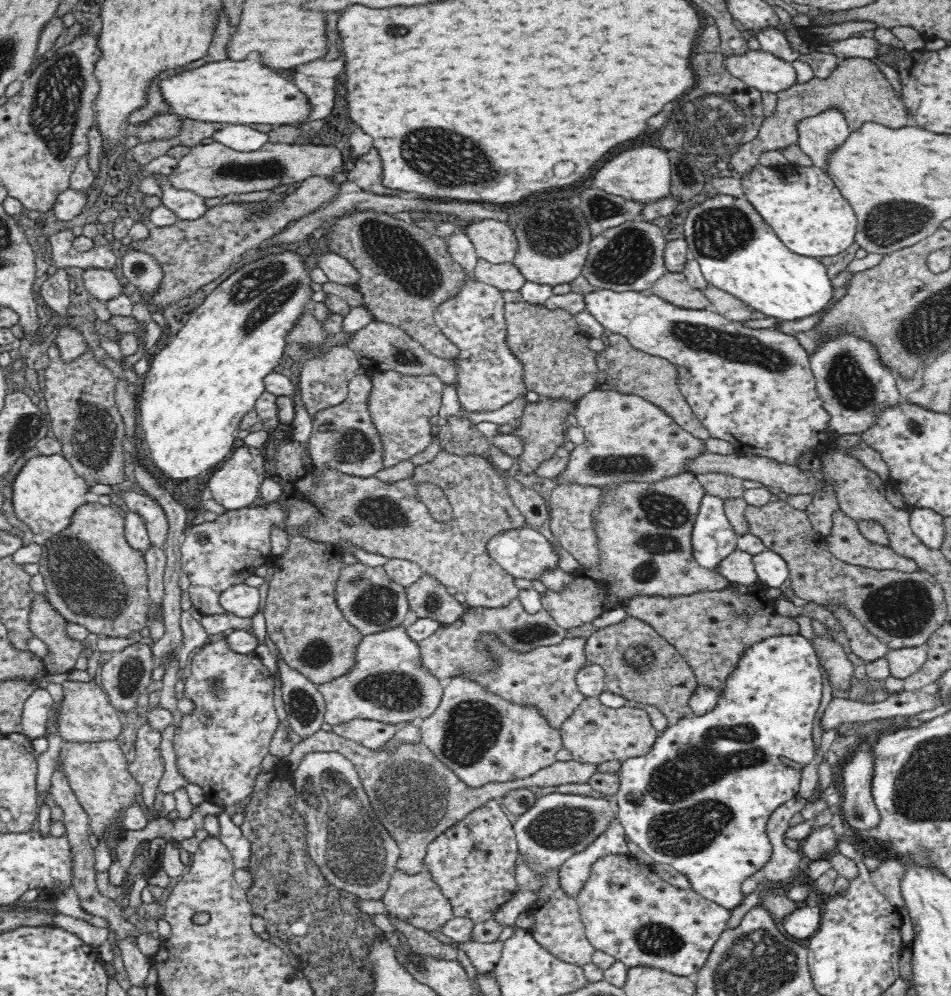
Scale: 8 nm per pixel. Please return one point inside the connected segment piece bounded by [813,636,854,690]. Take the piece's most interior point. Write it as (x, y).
(833, 658)

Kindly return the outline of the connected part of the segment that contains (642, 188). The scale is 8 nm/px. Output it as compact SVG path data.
M634 146L608 160L594 174L594 186L608 194L636 200L638 203L655 203L671 194L671 161L668 154L656 146Z

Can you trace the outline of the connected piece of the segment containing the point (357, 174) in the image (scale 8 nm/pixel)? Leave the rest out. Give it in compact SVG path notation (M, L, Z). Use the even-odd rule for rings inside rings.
M372 150L365 155L362 155L355 162L354 169L347 173L347 180L356 183L365 191L378 195L399 195L400 191L393 191L390 188L385 188L383 184L383 164L380 162L378 152Z

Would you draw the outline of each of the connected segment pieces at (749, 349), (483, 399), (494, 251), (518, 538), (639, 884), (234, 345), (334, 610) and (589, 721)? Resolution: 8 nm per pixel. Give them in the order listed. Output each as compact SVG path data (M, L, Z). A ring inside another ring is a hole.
M599 289L585 294L585 306L587 312L590 312L606 330L626 337L634 348L647 352L652 356L659 356L669 360L675 365L680 393L683 394L686 403L692 408L696 418L708 430L711 438L730 442L734 447L735 454L764 457L778 463L793 465L802 454L806 453L817 454L822 458L822 454L829 451L831 443L836 442L836 436L826 427L829 425L830 417L828 412L825 412L824 404L821 403L817 395L816 379L810 366L809 353L798 343L798 339L791 334L784 334L775 328L748 327L745 322L731 321L724 318L724 316L712 310L711 307L690 309L676 306L652 293L645 296L642 292L636 291L614 292Z
M465 271L462 290L435 309L436 325L460 349L459 355L453 359L458 362L455 390L460 405L475 414L500 410L528 392L523 379L524 367L505 340L505 304L499 288L480 282Z
M486 218L472 222L465 230L478 258L492 264L512 263L518 250L515 232L506 221Z
M525 526L516 530L502 532L493 537L488 542L487 549L490 558L500 564L509 575L532 580L532 578L540 579L542 570L558 566L558 554L556 554L550 543L536 529Z
M629 853L604 854L604 856L598 856L598 858L592 862L588 881L583 885L582 890L579 891L576 900L578 900L581 919L585 926L585 936L595 951L609 954L613 956L616 961L624 963L627 967L659 968L673 975L683 977L693 977L694 974L704 966L708 955L711 954L714 944L719 940L719 937L723 935L724 930L728 929L728 920L731 918L730 909L723 908L721 905L700 897L697 892L694 892L692 889L680 889L672 884L668 884L668 882L664 881L654 872L653 868L650 868L644 863L640 863L636 858L630 856Z
M280 252L280 254L268 254L268 256L264 256L264 258L260 258L258 262L251 262L250 264L246 264L240 268L237 272L233 273L232 276L229 276L224 282L221 282L215 289L212 289L212 292L208 293L208 296L205 297L204 302L196 308L194 312L189 316L189 319L183 324L183 327L175 334L174 338L172 338L172 342L167 344L158 354L152 356L152 363L150 364L150 368L145 376L143 376L140 380L141 390L140 396L138 397L138 405L137 405L137 417L138 417L138 426L140 426L140 430L142 430L142 438L141 442L144 442L144 446L148 448L148 454L150 455L150 460L152 460L152 464L164 475L164 477L169 478L170 480L175 481L183 481L188 480L190 478L196 477L205 477L211 472L213 472L216 468L220 466L233 452L232 448L234 448L234 439L237 436L237 432L239 431L239 425L247 412L255 410L255 403L260 399L260 396L265 392L265 387L263 383L263 379L266 378L267 375L270 375L272 370L276 368L276 365L280 360L282 360L282 352L284 352L284 343L286 336L290 334L290 330L299 320L299 316L304 312L304 306L308 304L308 300L310 300L310 288L308 288L308 284L312 284L312 280L310 280L310 276L308 276L308 268L306 268L306 260L302 258L302 256L298 256L298 254L294 254L294 252Z
M288 535L288 546L276 556L274 573L268 584L264 606L267 633L274 642L286 664L300 672L315 685L330 682L351 672L355 667L356 648L363 639L363 634L350 624L340 611L335 599L336 576L342 564L343 549L338 545L320 543L302 536Z
M585 697L559 730L563 747L570 750L576 762L596 766L611 760L622 764L626 759L644 756L658 734L644 709L625 705L612 708L594 697Z

